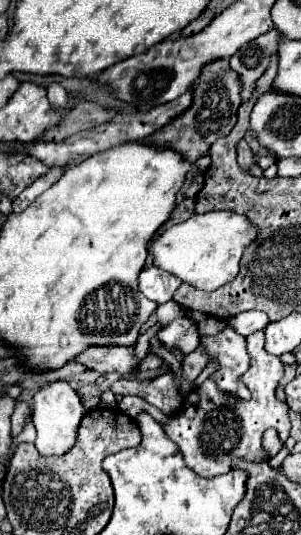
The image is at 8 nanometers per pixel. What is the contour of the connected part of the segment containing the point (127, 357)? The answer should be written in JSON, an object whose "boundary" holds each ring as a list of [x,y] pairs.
{"boundary":[[[90,345],[76,355],[76,361],[100,373],[118,371],[120,375],[128,375],[138,365],[138,359],[134,357],[134,347],[116,347],[116,345],[108,347]]]}

